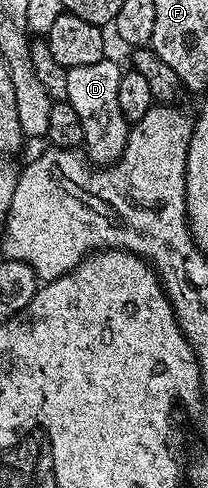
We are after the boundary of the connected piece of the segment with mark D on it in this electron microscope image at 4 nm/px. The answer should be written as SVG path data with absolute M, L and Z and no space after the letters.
M112 57L95 61L95 65L79 65L67 70L67 102L75 109L75 113L79 113L85 138L83 151L93 165L105 165L116 160L127 145L131 125L123 117L123 109L119 109L122 70L122 64L117 64Z

